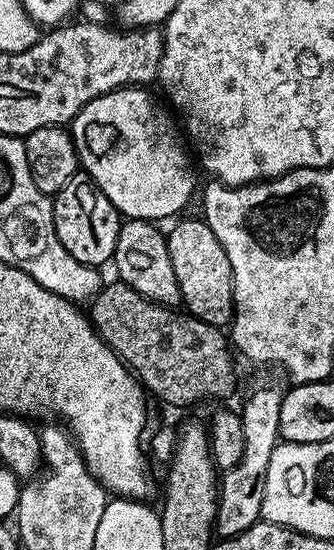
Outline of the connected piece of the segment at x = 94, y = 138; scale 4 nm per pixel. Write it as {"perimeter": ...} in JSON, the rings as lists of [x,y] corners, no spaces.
{"perimeter":[[[141,86],[123,87],[95,98],[74,117],[71,135],[84,175],[97,184],[103,194],[107,194],[122,217],[162,222],[168,216],[181,214],[176,212],[181,212],[188,206],[189,199],[193,196],[193,168],[189,165],[189,152],[181,141],[183,132],[178,121],[173,121],[169,117],[170,109],[164,103],[157,104],[156,98],[147,91],[149,90]]]}

